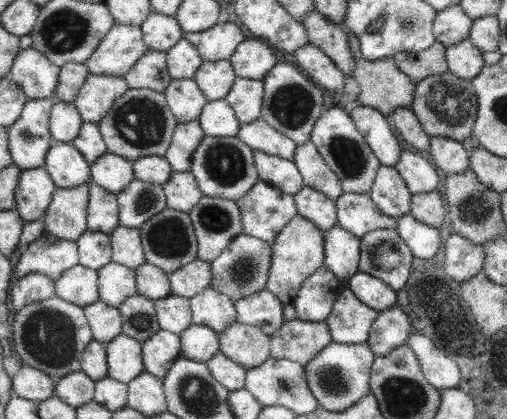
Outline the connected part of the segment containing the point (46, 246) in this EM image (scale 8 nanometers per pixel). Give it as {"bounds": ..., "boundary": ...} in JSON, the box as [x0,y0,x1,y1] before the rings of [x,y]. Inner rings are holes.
{"bounds":[16,232,79,281],"boundary":[[[44,232],[23,250],[16,265],[16,274],[19,278],[33,273],[44,274],[56,281],[66,270],[79,263],[77,241],[68,241]]]}

